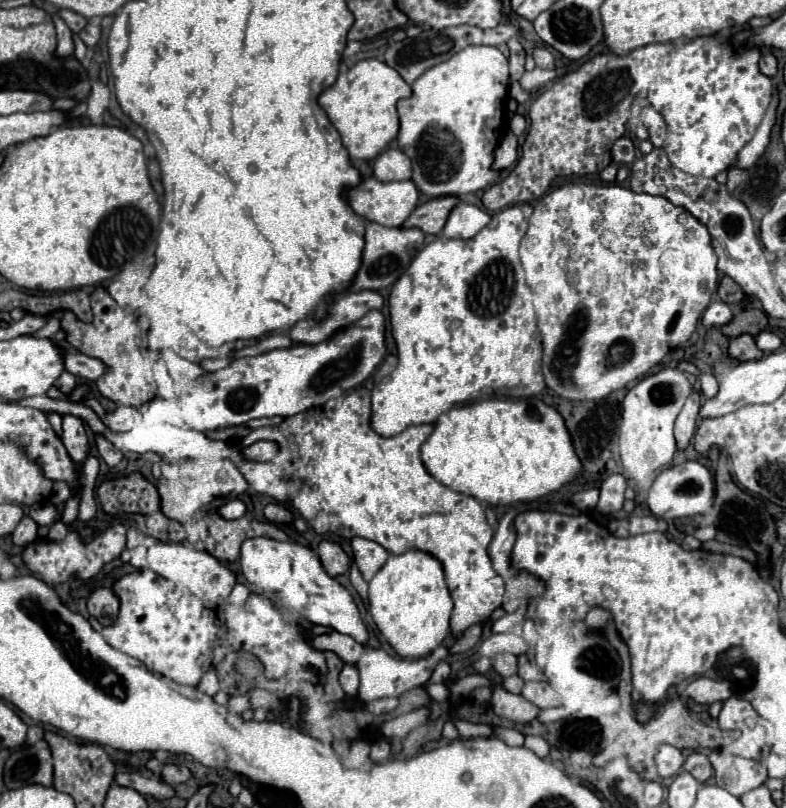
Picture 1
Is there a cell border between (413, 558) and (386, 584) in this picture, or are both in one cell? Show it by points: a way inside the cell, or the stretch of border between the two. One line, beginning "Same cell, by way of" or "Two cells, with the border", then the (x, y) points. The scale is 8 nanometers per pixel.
Same cell, by way of (385, 573)

